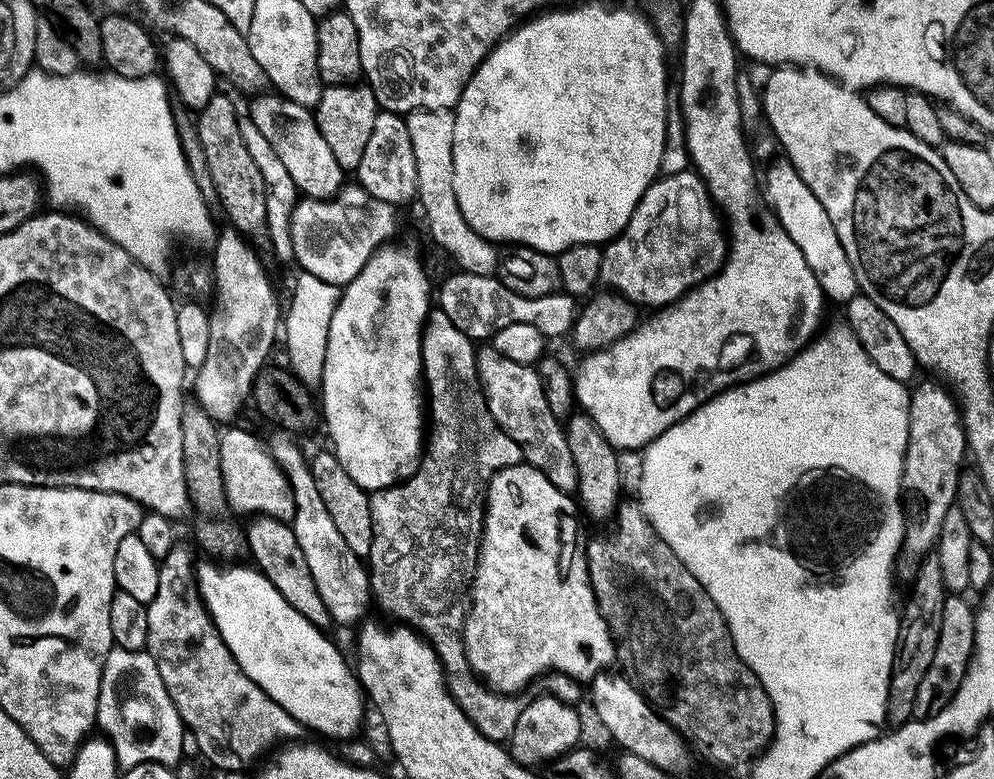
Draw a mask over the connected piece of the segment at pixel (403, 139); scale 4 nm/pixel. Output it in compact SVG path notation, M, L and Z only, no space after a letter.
M377 111L370 142L366 142L366 150L362 150L362 162L358 162L354 176L360 187L374 198L393 206L401 206L411 196L413 199L417 195L414 148L407 122L401 113Z

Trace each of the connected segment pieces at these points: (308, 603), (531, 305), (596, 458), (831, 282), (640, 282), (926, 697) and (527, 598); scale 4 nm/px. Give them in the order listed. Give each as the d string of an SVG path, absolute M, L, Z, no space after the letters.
M263 514L255 518L257 520L246 524L246 548L249 553L252 551L252 556L256 559L253 560L255 567L275 586L278 594L282 594L282 598L286 598L286 602L290 602L290 606L294 606L294 610L302 614L302 618L321 630L327 629L327 624L333 623L332 616L318 594L318 586L314 586L310 566L306 566L306 554L302 554L302 546L298 546L291 523Z
M480 270L459 271L441 282L438 308L449 316L450 321L459 330L466 330L466 334L470 334L470 338L474 341L487 341L498 330L502 330L502 326L510 326L514 322L526 322L538 326L538 330L548 338L560 336L563 332L565 335L573 326L574 300L563 290L538 298L519 296L495 275L483 276Z
M583 410L573 411L566 421L566 431L570 442L570 454L574 454L576 467L577 497L582 502L585 512L596 522L608 523L615 517L622 500L622 484L618 466L622 463L617 449L598 430L598 426Z
M787 159L772 165L766 174L765 199L770 199L772 210L789 238L802 250L807 265L814 273L819 286L825 295L832 299L845 303L852 299L859 291L859 284L853 267L846 258L845 250L838 241L838 234L834 228L833 220L826 213L826 208L818 201L817 195L810 190L806 182L794 170Z
M695 170L661 175L642 194L624 231L603 249L600 280L637 306L659 310L675 304L692 288L682 282L682 274L692 280L690 266L696 254L726 254L726 228L721 213Z
M948 594L944 600L934 658L918 685L917 697L913 702L913 717L933 716L951 702L966 674L972 653L976 651L976 614L973 605L968 605L964 599L960 594Z
M527 462L509 464L506 468L501 468L488 483L488 494L486 497L486 513L484 515L484 535L480 541L478 549L478 559L474 565L474 575L470 580L470 603L466 608L466 615L463 617L464 624L464 649L466 658L470 666L476 671L477 677L487 687L496 692L505 694L516 694L531 682L535 676L540 676L543 672L548 672L553 668L556 672L561 672L564 676L569 676L572 680L591 681L592 677L601 670L608 670L611 664L615 665L618 660L618 645L608 631L608 623L600 613L600 605L596 602L596 592L589 584L587 575L583 571L576 569L576 520L571 516L573 497L564 492L542 470L533 468Z

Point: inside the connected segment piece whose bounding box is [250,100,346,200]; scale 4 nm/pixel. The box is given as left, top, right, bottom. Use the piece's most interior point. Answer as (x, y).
(293, 132)

